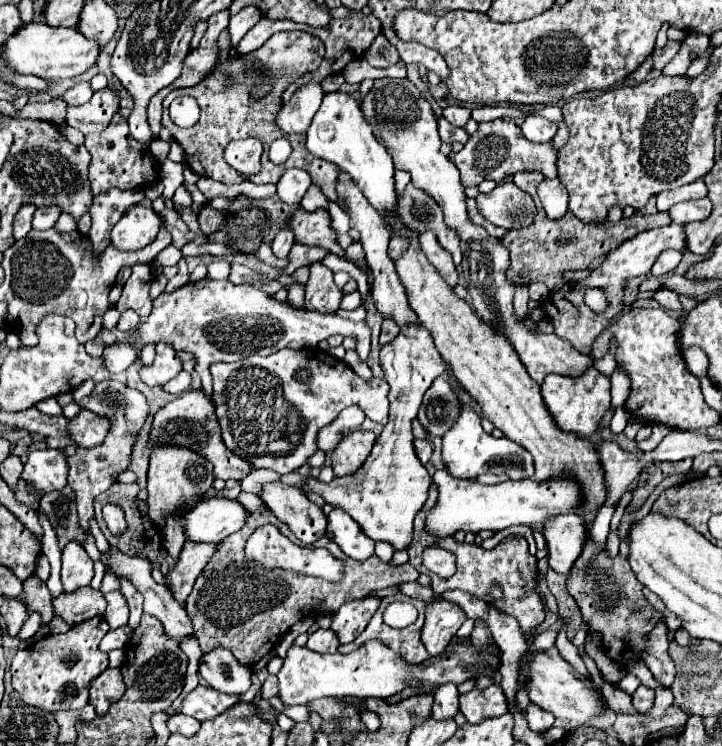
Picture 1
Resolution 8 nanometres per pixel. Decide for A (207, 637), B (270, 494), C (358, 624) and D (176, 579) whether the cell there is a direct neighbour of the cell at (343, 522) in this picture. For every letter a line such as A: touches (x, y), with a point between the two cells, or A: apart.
A: touches (345, 552)
B: touches (326, 526)
C: apart
D: apart

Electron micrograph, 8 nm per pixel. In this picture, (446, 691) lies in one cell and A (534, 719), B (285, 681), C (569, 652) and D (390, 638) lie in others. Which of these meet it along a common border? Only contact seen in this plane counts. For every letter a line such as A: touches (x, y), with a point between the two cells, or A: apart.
A: apart
B: touches (445, 684)
C: apart
D: apart

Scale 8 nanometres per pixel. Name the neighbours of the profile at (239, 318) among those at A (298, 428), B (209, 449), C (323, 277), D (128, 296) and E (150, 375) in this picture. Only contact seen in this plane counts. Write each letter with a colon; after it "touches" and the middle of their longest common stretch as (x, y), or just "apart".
A: touches (251, 356)
B: touches (205, 394)
C: touches (318, 311)
D: touches (150, 311)
E: touches (168, 344)

